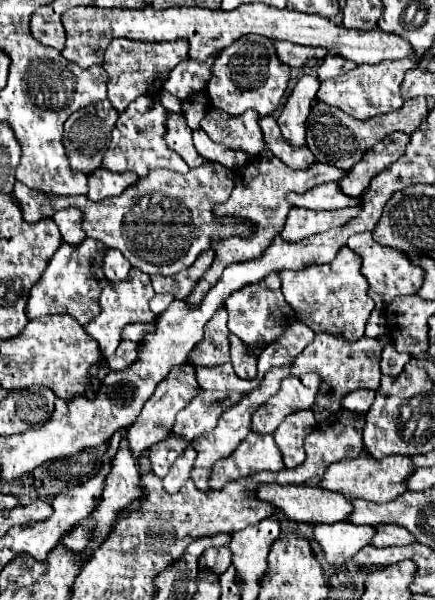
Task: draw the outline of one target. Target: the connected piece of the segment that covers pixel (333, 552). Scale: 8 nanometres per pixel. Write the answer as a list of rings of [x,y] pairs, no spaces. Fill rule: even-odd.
[[[351,522],[315,524],[313,538],[325,550],[325,560],[331,566],[341,566],[351,556],[369,544],[373,538],[373,526],[355,526]]]

